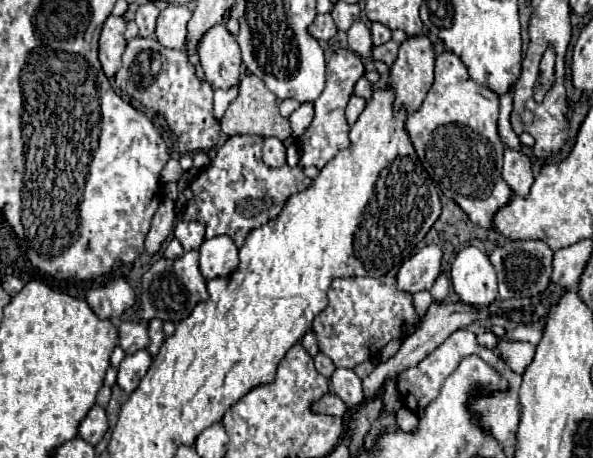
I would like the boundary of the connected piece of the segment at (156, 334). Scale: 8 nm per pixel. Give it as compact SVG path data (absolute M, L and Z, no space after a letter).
M150 320L148 322L148 334L150 334L150 346L148 346L148 352L152 354L152 356L156 356L158 354L158 350L160 350L160 346L162 346L162 342L166 340L166 336L164 336L164 330L162 330L162 320Z

